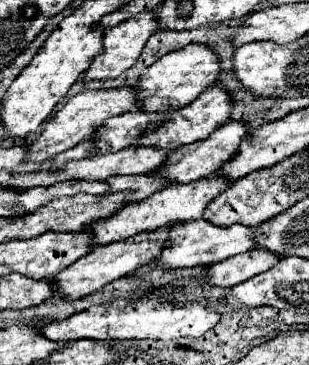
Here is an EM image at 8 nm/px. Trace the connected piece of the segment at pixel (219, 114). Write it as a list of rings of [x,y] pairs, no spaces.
[[[212,85],[206,91],[202,91],[202,95],[198,95],[198,99],[194,99],[190,105],[186,105],[178,113],[172,113],[168,119],[164,119],[162,127],[158,127],[158,131],[154,131],[154,135],[146,135],[146,139],[140,139],[136,143],[136,147],[144,147],[144,145],[146,147],[170,147],[170,151],[174,151],[182,145],[202,141],[212,131],[216,131],[218,127],[222,127],[224,123],[230,121],[230,111],[232,111],[230,95],[222,87]]]

